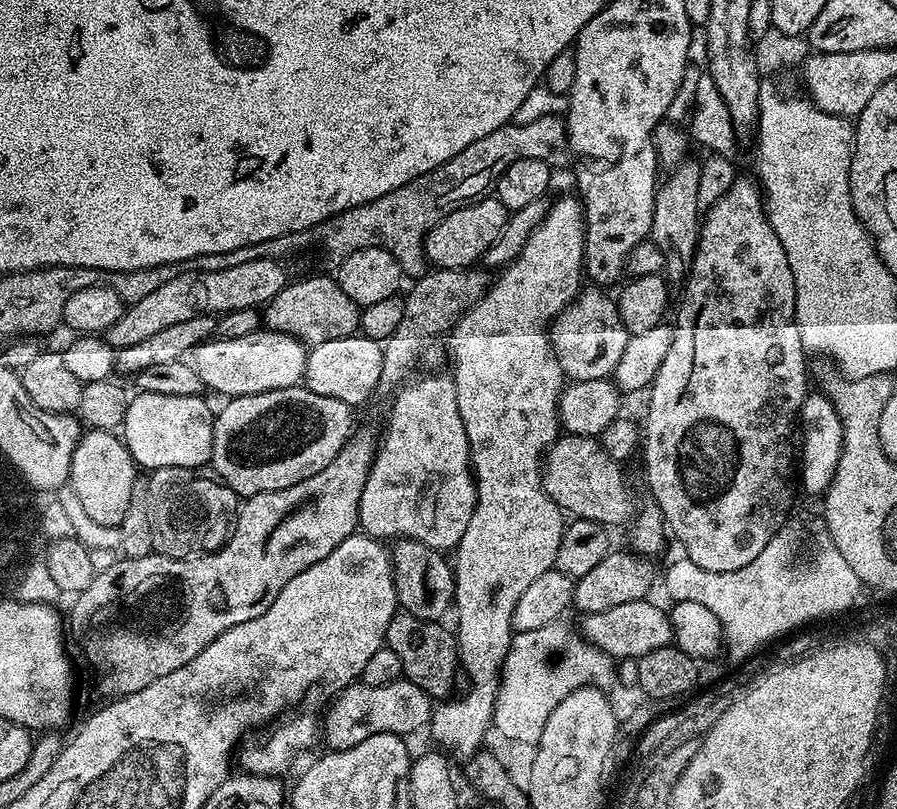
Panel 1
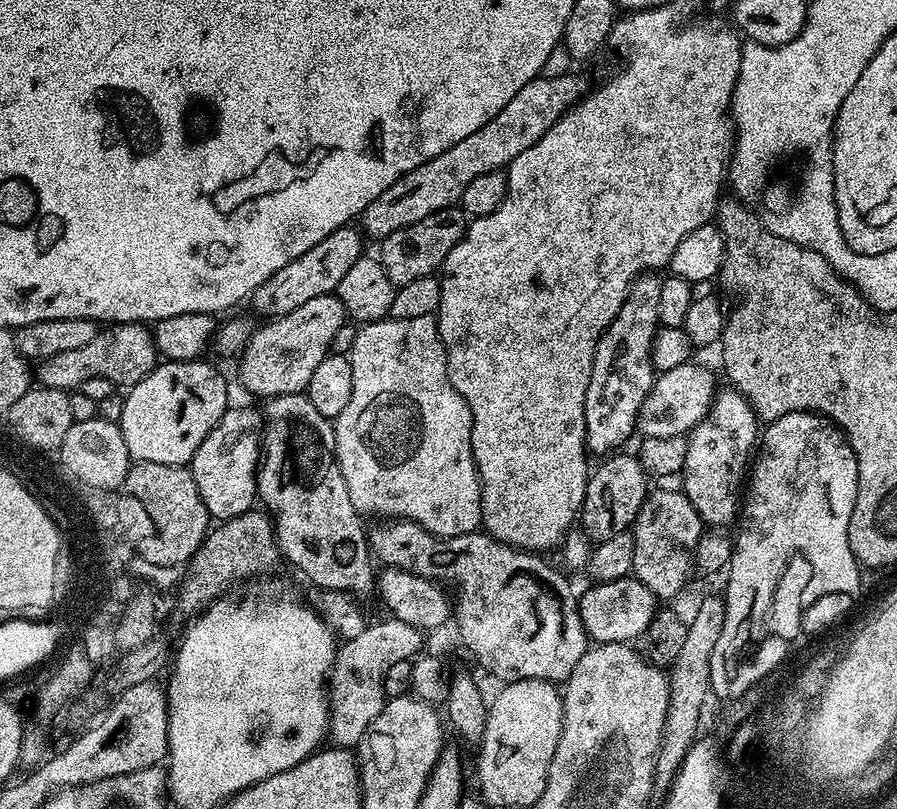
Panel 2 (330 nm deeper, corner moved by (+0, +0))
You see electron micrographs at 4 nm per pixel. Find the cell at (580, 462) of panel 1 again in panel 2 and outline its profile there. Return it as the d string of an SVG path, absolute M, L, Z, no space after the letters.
M652 490L645 496L630 531L634 540L631 575L641 580L658 598L678 595L688 580L688 571L693 571L696 543L706 531L698 510L694 510L683 491Z

